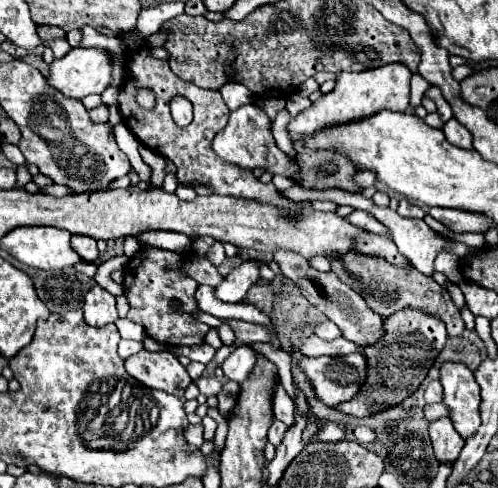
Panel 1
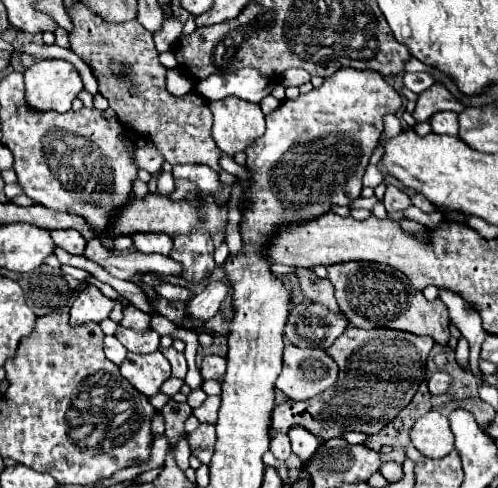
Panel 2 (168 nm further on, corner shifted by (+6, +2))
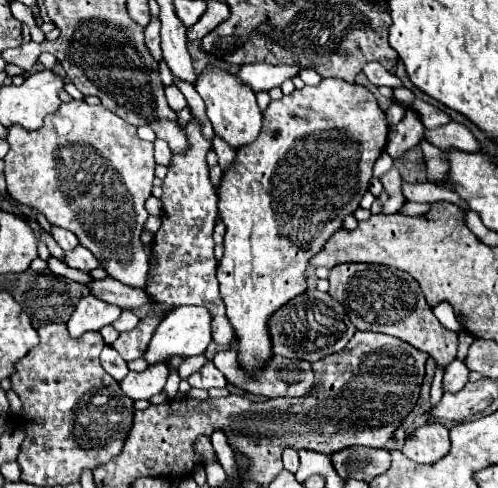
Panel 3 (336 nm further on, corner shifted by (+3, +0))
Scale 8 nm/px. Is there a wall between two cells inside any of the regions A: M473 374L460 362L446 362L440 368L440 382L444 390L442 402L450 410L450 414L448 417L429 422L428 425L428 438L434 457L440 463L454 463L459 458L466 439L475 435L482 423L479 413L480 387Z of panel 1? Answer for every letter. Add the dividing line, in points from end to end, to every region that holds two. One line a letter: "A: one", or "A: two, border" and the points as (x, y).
A: two, border (448, 416), (455, 431), (465, 440)

